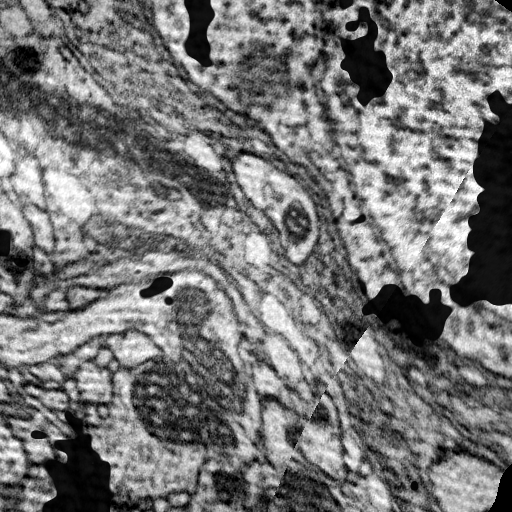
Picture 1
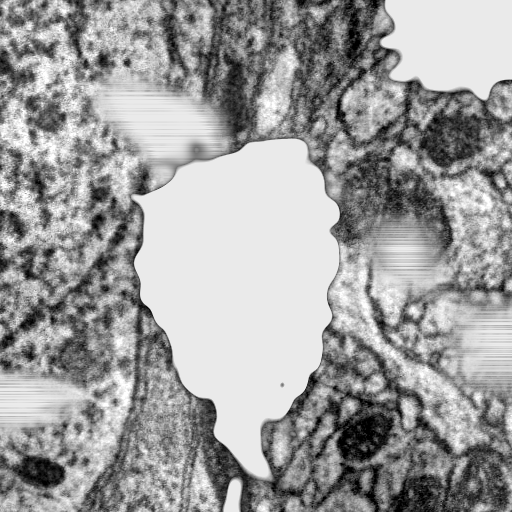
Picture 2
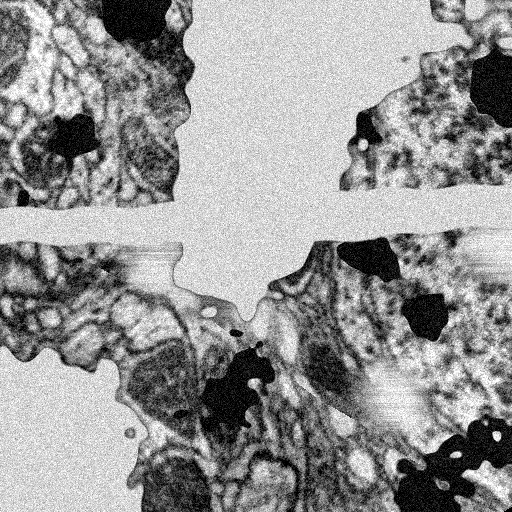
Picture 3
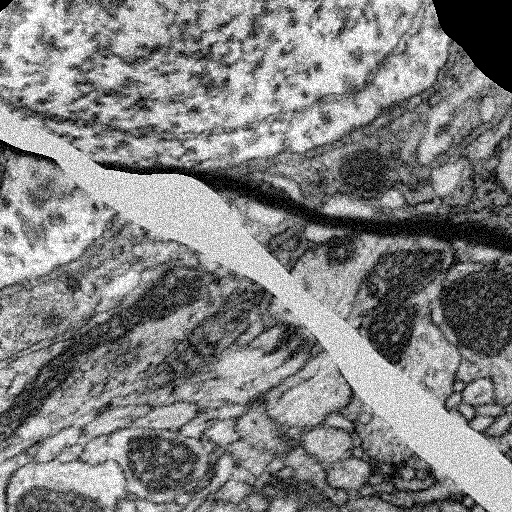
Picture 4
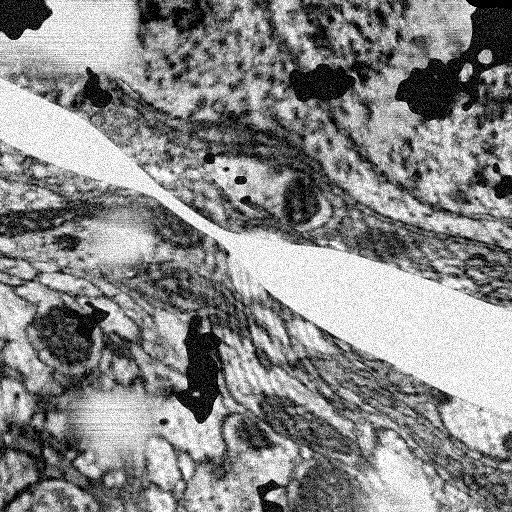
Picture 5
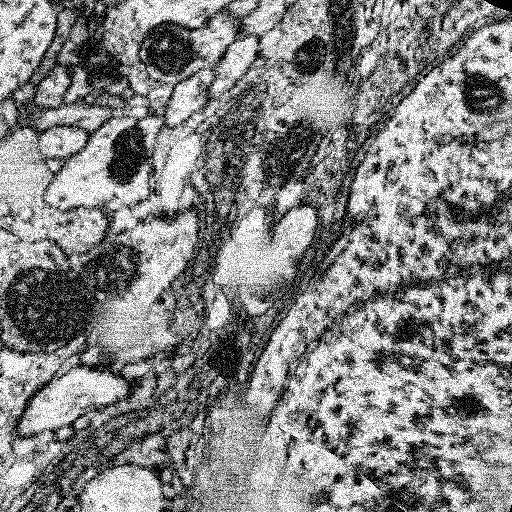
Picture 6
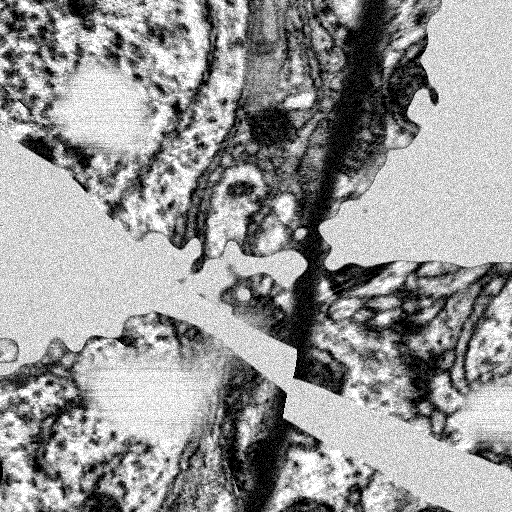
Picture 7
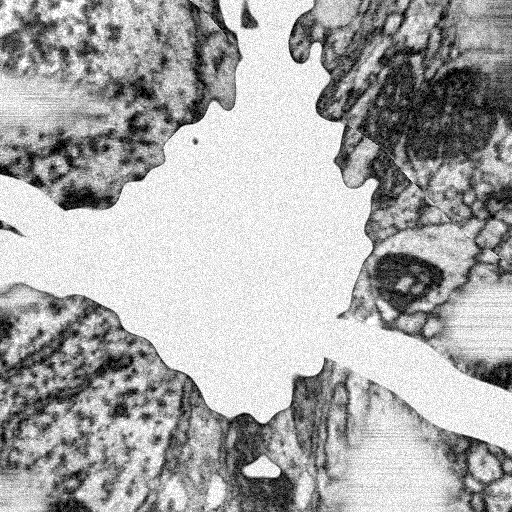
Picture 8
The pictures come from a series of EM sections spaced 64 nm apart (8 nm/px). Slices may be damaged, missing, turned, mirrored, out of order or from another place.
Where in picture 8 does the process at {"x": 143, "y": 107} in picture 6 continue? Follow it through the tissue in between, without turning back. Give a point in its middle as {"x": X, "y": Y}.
{"x": 411, "y": 324}

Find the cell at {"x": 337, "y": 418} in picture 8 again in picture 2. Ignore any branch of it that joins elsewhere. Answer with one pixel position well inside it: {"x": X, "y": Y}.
{"x": 292, "y": 480}

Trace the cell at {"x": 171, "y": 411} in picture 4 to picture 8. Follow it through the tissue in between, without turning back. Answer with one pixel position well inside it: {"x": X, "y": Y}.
{"x": 358, "y": 390}

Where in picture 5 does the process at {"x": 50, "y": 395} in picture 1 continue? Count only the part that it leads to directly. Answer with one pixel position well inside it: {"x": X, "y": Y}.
{"x": 158, "y": 504}

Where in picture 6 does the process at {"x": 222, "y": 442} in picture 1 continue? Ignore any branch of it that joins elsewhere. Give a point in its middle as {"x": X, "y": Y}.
{"x": 73, "y": 231}

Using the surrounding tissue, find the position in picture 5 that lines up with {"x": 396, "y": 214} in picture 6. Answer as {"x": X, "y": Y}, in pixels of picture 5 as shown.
{"x": 218, "y": 69}

